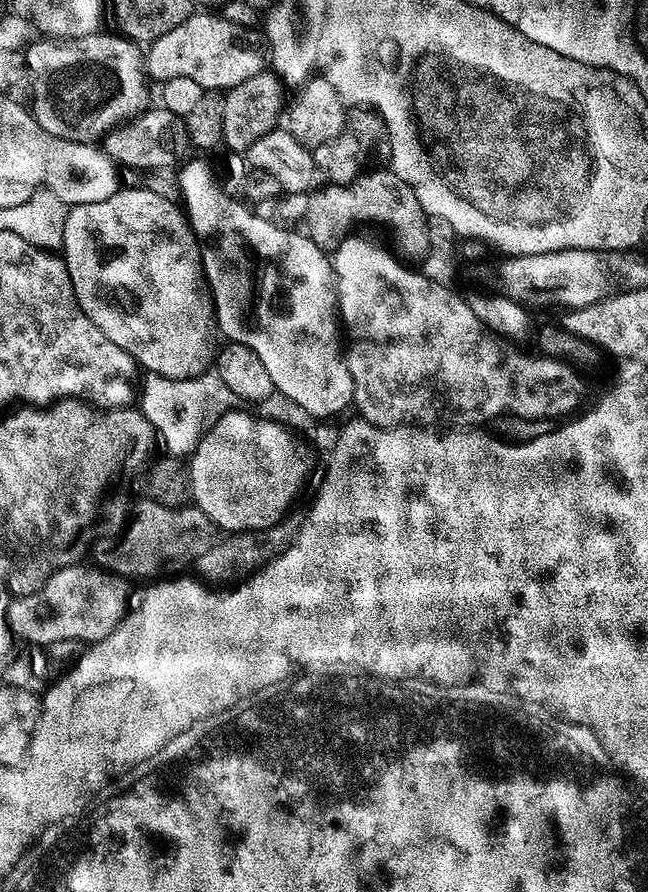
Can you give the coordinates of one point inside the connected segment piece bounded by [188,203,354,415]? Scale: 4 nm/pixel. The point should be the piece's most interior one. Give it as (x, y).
(272, 289)

